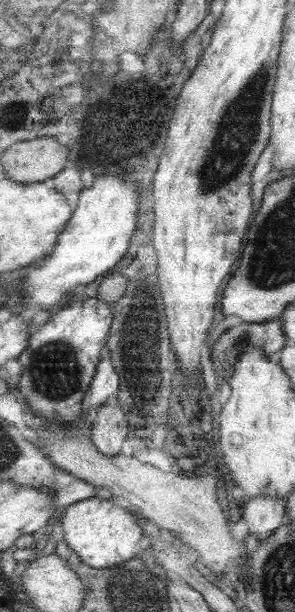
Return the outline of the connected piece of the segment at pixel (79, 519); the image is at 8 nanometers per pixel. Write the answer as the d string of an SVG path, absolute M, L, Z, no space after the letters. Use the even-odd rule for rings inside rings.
M86 498L69 505L62 516L62 529L62 537L69 550L94 569L106 569L130 561L139 557L145 548L143 529L137 517L127 508L116 505L110 498Z

